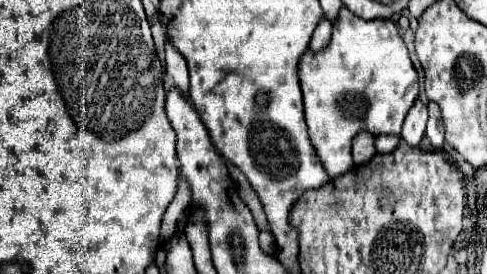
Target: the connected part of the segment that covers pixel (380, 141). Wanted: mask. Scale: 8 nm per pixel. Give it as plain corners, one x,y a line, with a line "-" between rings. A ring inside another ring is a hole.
378,135
378,137
376,137
376,151
378,151
379,154
392,151
392,147
396,147
398,141
400,141
400,137
384,137
384,135

